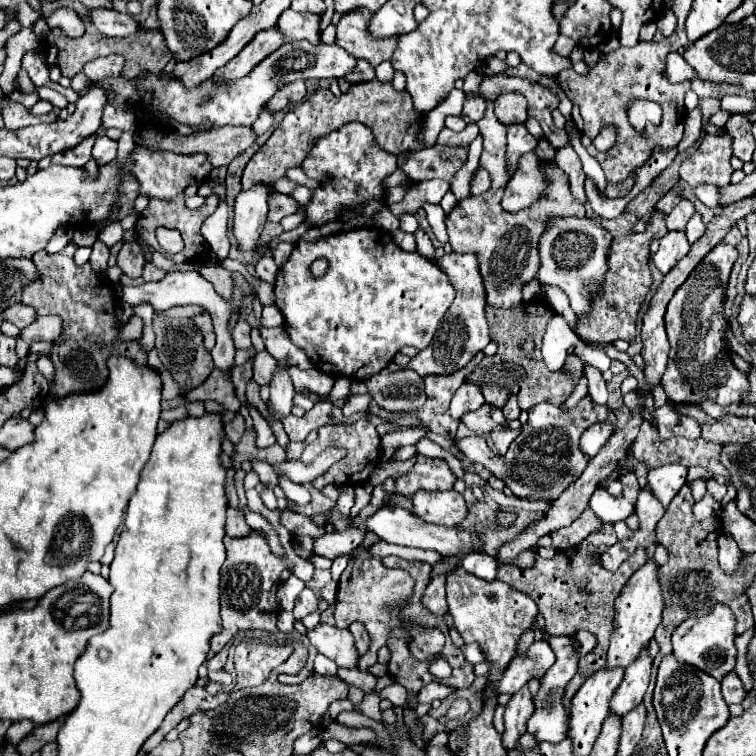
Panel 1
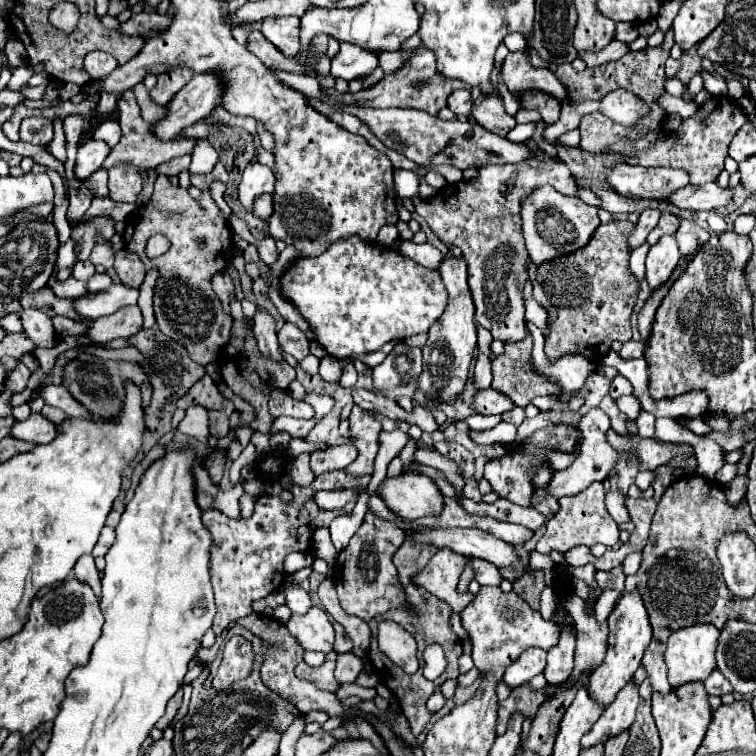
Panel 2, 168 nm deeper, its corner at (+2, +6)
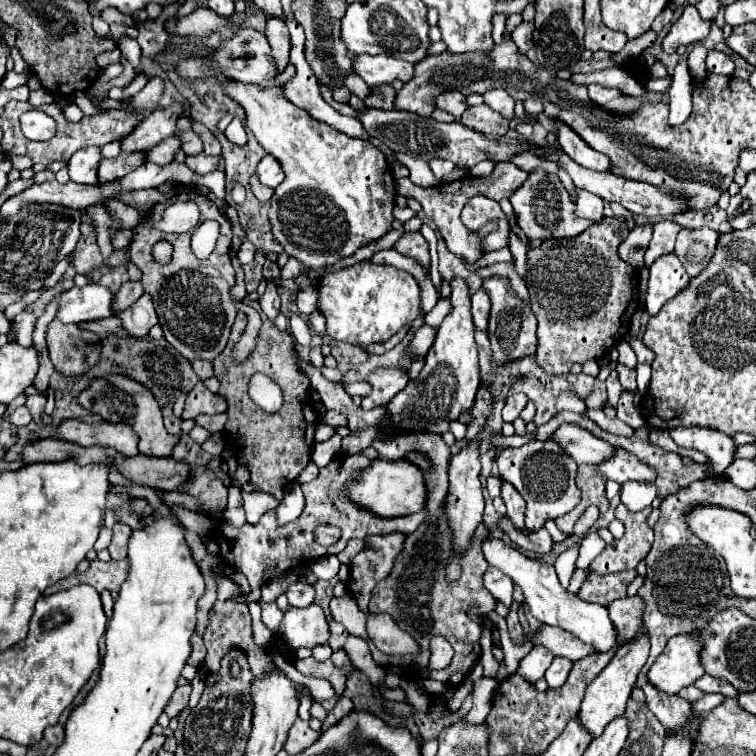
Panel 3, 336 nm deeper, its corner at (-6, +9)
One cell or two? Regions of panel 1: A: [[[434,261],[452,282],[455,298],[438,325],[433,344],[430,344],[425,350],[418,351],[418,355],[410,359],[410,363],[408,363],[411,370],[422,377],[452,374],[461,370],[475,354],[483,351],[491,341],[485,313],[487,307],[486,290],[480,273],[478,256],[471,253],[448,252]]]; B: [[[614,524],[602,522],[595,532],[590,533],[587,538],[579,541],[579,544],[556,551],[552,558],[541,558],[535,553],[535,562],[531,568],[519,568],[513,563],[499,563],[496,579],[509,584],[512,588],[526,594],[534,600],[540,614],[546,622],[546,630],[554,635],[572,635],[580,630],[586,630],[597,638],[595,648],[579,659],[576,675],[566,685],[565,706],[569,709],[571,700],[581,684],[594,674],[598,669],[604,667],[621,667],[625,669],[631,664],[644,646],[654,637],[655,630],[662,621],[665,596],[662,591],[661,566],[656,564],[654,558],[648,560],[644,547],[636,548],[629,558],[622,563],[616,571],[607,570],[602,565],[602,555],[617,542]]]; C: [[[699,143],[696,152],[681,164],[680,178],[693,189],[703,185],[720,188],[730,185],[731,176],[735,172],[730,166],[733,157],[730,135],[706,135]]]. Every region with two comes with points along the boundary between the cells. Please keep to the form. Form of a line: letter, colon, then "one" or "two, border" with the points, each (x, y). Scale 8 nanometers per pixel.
A: one
B: two, border (647, 559), (627, 580), (614, 602), (612, 631), (608, 641), (606, 666)
C: one

